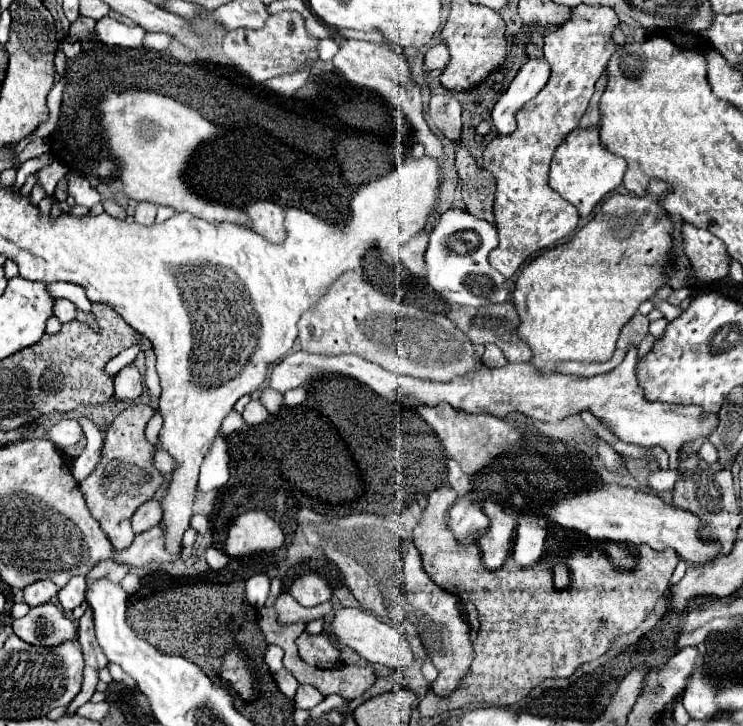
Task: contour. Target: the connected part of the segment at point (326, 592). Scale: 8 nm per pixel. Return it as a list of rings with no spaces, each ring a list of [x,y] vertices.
[[[309,573],[299,577],[289,593],[303,605],[303,607],[315,607],[319,603],[325,603],[331,599],[331,587],[327,585],[327,581],[317,575],[317,573]]]

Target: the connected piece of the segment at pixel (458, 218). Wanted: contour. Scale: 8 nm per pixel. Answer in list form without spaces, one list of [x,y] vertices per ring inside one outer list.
[[[447,209],[435,223],[425,251],[427,285],[449,305],[481,307],[503,303],[509,297],[507,281],[487,261],[489,251],[497,245],[497,231],[491,223],[475,219],[463,209]]]

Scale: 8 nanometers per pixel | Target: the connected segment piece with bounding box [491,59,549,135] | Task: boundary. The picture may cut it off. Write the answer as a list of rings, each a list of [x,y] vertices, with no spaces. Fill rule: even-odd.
[[[529,59],[513,77],[511,85],[497,99],[493,107],[493,125],[501,135],[513,133],[517,127],[517,111],[529,103],[547,83],[549,67],[545,59]]]

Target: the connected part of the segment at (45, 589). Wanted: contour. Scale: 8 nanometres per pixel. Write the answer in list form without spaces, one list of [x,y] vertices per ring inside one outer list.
[[[35,581],[31,583],[29,587],[23,589],[23,601],[29,605],[29,607],[35,607],[35,605],[43,605],[47,601],[51,601],[55,595],[57,595],[57,587],[51,583],[51,581]]]

